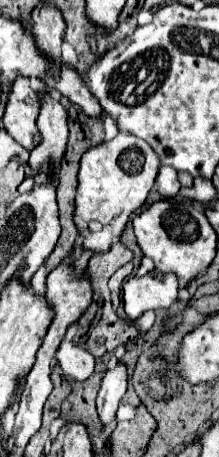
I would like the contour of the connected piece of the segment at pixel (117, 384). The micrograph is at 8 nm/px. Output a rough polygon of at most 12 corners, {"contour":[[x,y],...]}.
{"contour":[[124,362],[106,370],[96,404],[106,426],[116,424],[116,410],[126,392]]}

